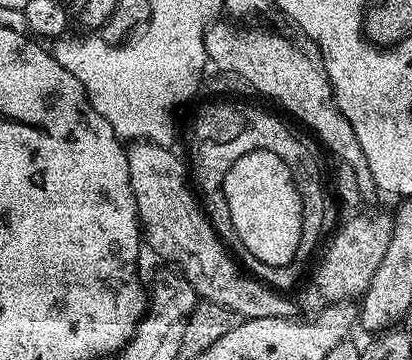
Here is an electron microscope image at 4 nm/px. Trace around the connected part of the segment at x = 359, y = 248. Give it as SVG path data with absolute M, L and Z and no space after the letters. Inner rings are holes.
M373 212L370 216L353 214L349 221L333 236L333 241L325 248L321 261L317 264L317 292L325 302L353 302L364 296L371 286L371 278L375 278L375 270L379 270L379 262L383 262L383 254L387 254L387 246L391 246L393 233L393 216L385 212Z

